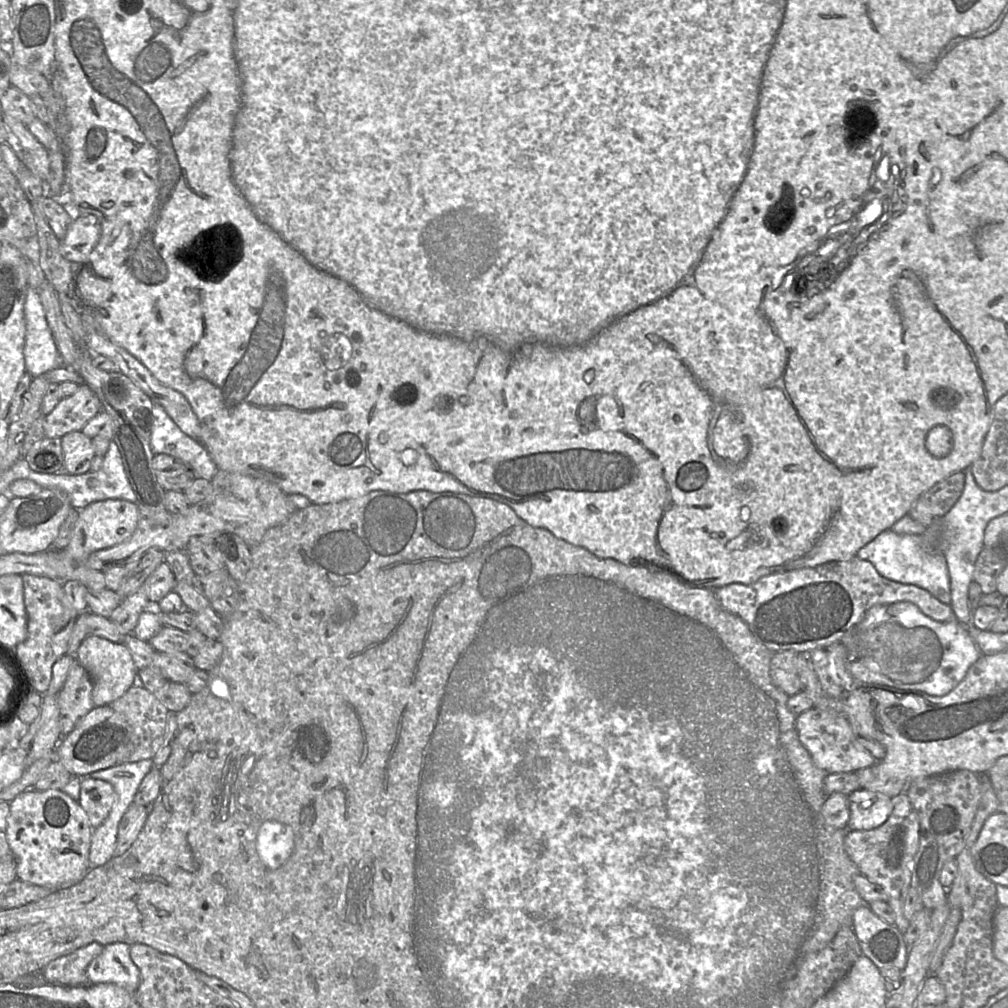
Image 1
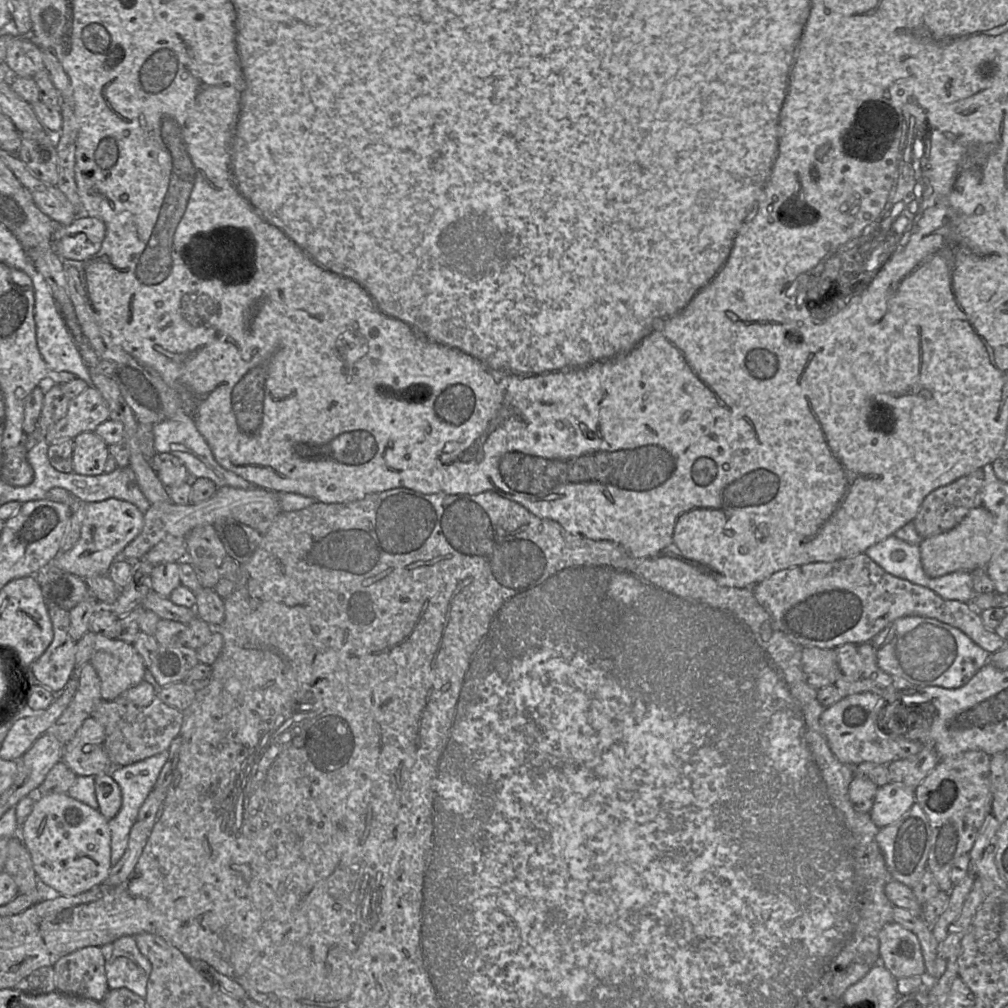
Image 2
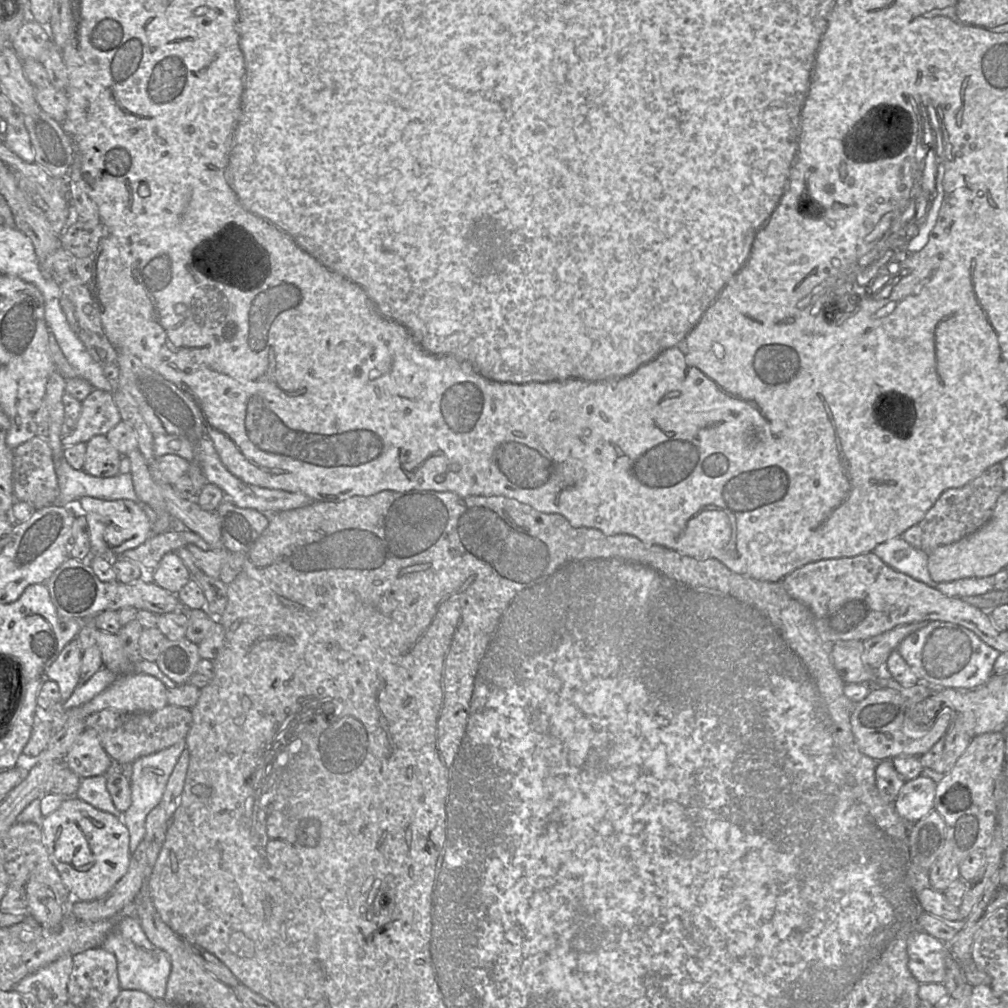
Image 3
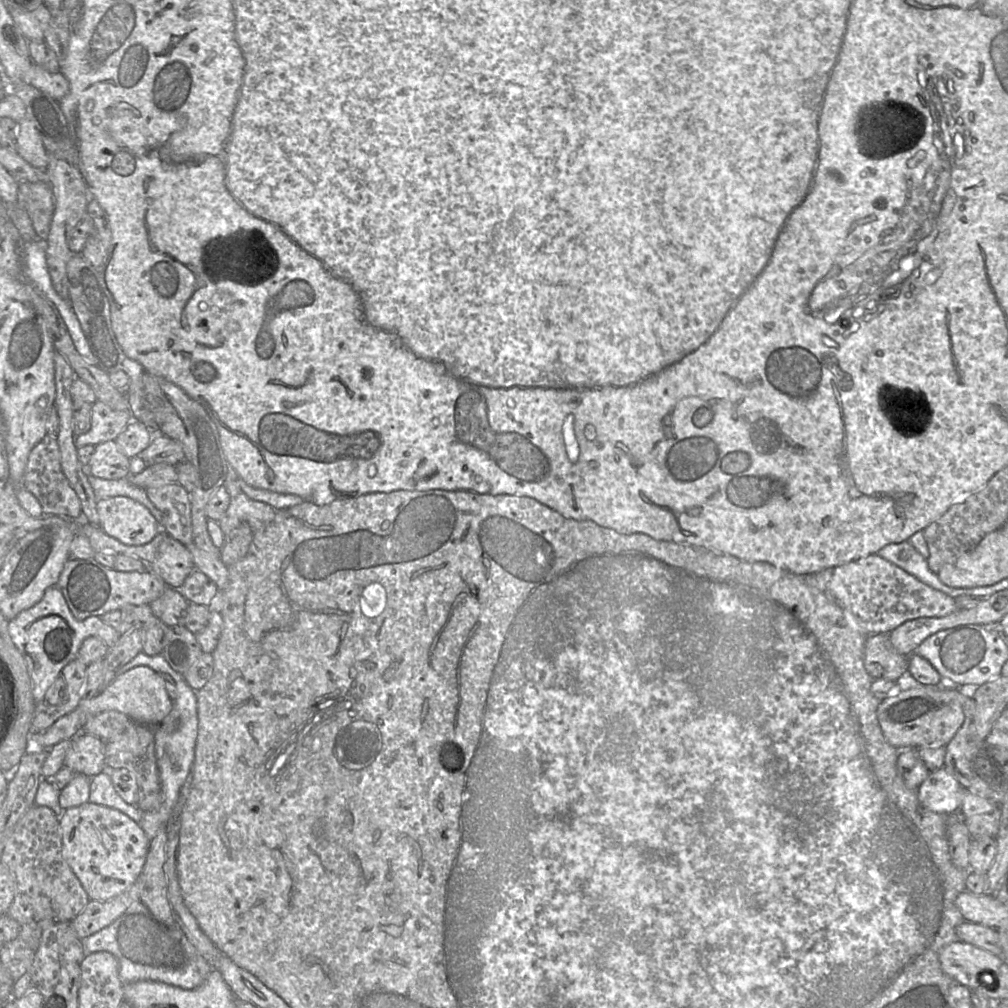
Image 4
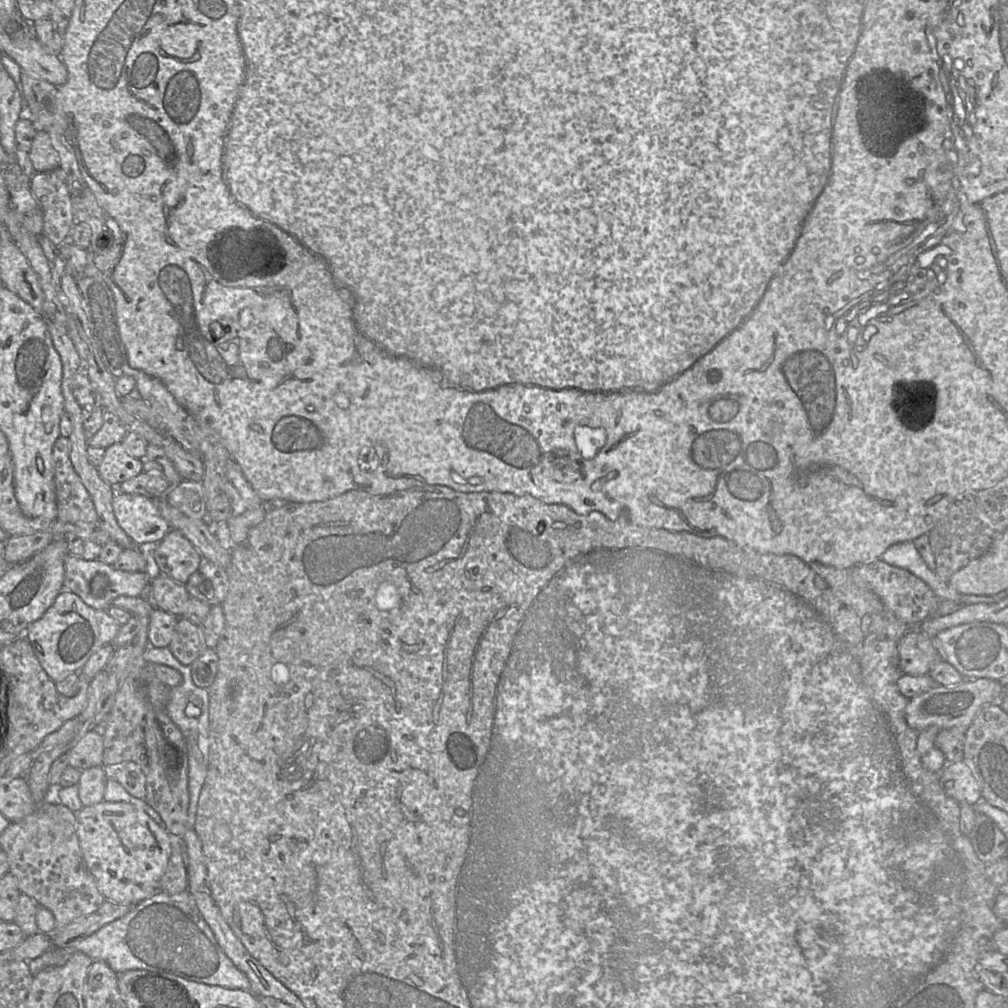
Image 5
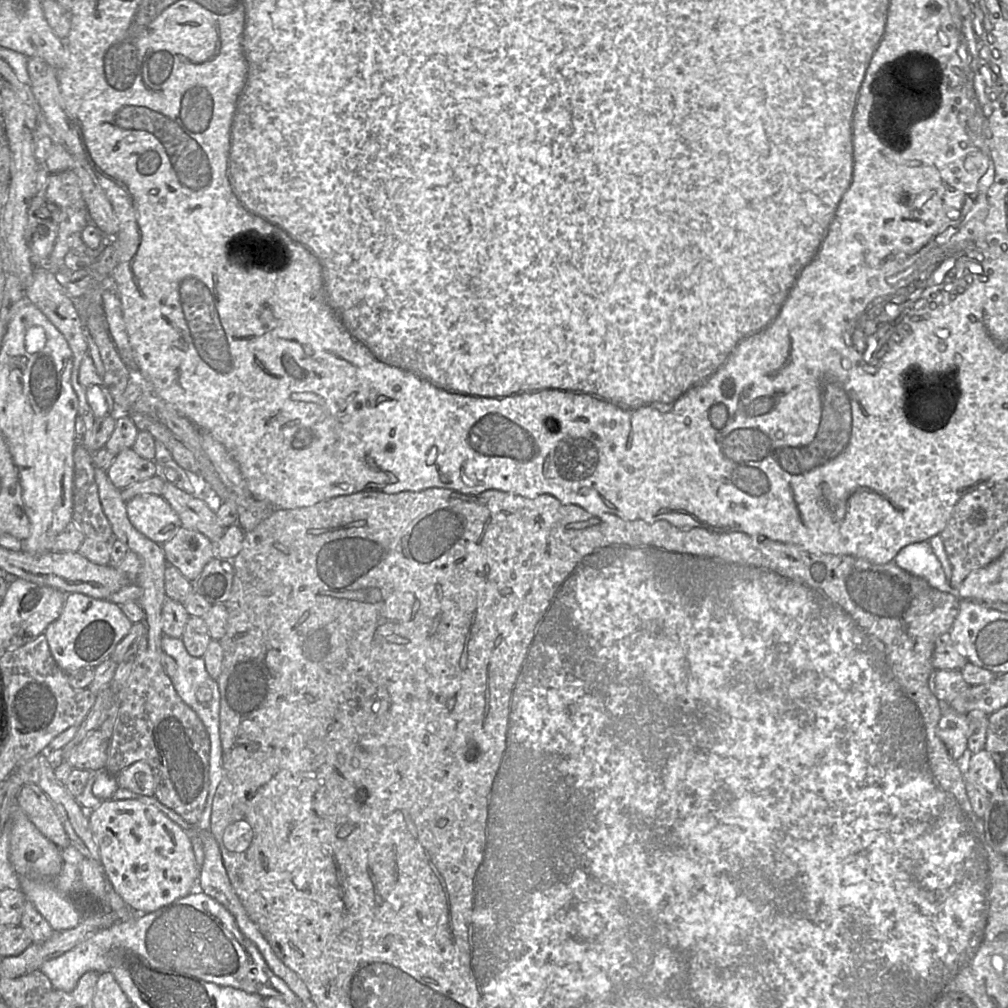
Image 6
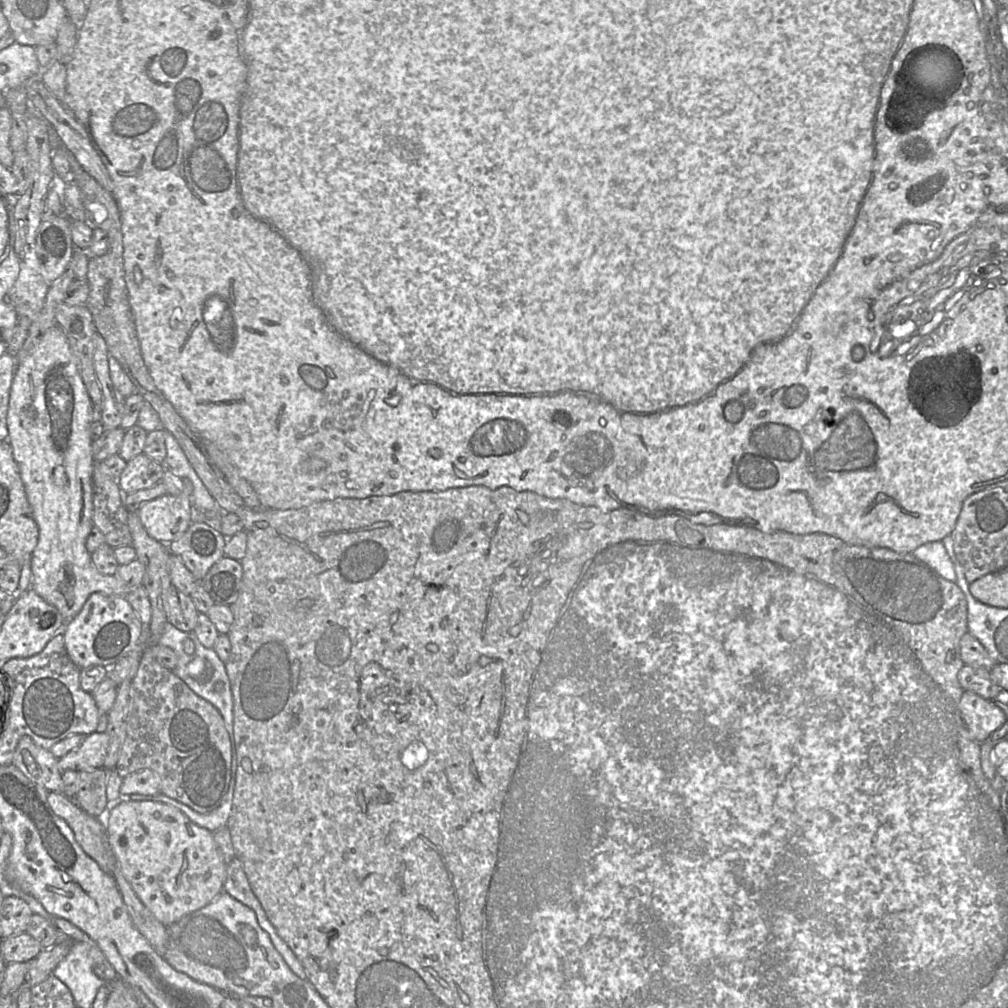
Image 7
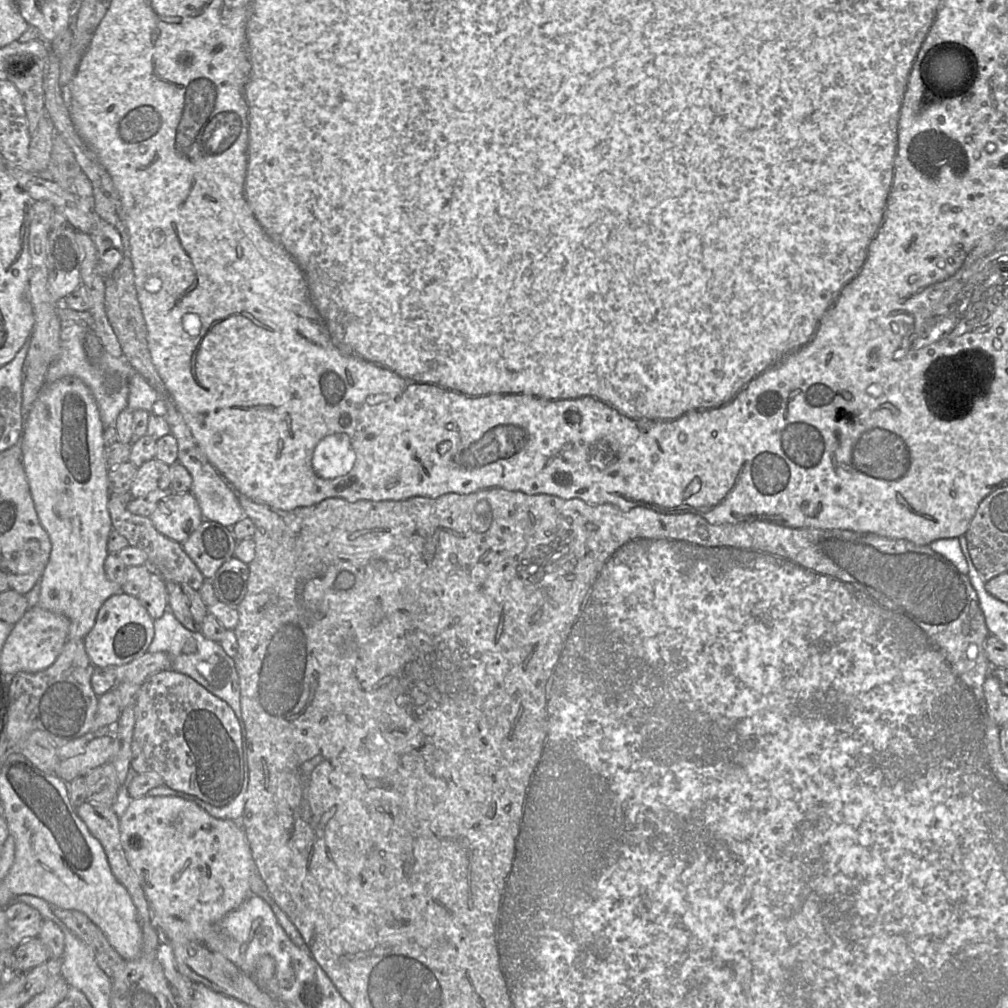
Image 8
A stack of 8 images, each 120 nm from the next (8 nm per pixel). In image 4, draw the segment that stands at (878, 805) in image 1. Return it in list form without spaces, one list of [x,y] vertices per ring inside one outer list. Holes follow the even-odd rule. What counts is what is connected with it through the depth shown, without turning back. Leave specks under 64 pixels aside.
[[[945,768],[931,772],[916,788],[920,803],[938,813],[959,810],[965,788]]]

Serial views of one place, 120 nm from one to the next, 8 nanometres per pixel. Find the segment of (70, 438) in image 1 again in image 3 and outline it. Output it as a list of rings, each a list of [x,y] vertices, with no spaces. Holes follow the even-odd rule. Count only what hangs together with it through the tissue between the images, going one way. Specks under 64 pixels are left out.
[[[104,435],[92,437],[86,443],[83,470],[89,475],[101,478],[113,477],[119,473],[123,455],[116,450]]]

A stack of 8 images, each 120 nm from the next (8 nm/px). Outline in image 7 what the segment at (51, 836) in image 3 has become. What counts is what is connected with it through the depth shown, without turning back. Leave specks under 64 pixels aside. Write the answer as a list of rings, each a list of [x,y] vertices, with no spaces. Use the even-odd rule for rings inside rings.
[[[108,801],[108,810],[104,811],[104,827],[106,830],[109,846],[124,878],[130,884],[133,891],[141,900],[141,902],[146,906],[146,908],[165,926],[177,922],[182,917],[205,907],[211,903],[216,896],[224,892],[224,883],[227,878],[227,864],[217,847],[213,837],[213,832],[193,823],[179,809],[164,803],[154,801],[123,801],[114,806],[110,806]]]

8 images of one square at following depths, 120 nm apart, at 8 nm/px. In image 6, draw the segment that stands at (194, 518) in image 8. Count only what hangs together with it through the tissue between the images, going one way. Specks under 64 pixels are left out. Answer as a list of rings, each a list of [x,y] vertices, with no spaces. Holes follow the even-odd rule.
[[[140,495],[126,502],[132,525],[155,543],[163,544],[181,527],[177,513],[161,495]]]

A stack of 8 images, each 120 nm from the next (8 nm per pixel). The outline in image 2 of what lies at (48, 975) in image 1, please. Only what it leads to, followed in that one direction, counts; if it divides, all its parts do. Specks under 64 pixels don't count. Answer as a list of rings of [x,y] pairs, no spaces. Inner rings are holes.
[[[89,946],[64,956],[53,969],[56,989],[62,994],[103,1002],[110,991],[100,947]]]

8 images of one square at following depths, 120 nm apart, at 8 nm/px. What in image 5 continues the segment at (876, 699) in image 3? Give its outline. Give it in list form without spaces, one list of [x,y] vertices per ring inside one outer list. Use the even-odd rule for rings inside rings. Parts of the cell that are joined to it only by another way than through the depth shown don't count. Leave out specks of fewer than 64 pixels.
[[[988,678],[966,679],[956,685],[936,685],[927,692],[909,699],[905,719],[909,727],[921,732],[935,726],[940,730],[960,729],[967,731],[978,711],[986,704],[996,704],[1001,697],[1005,681]]]

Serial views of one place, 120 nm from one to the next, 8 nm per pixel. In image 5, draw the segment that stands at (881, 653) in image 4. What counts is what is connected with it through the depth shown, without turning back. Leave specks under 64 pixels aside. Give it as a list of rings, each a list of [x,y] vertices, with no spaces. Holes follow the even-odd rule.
[[[913,629],[898,644],[899,666],[903,674],[922,676],[928,674],[939,660],[933,639],[925,632]]]

